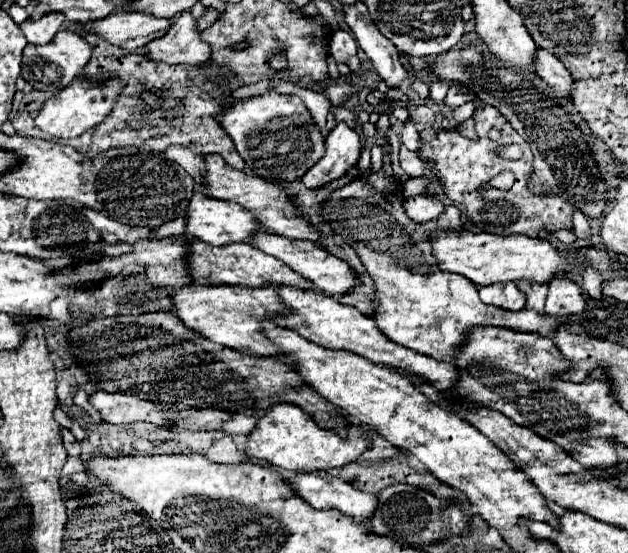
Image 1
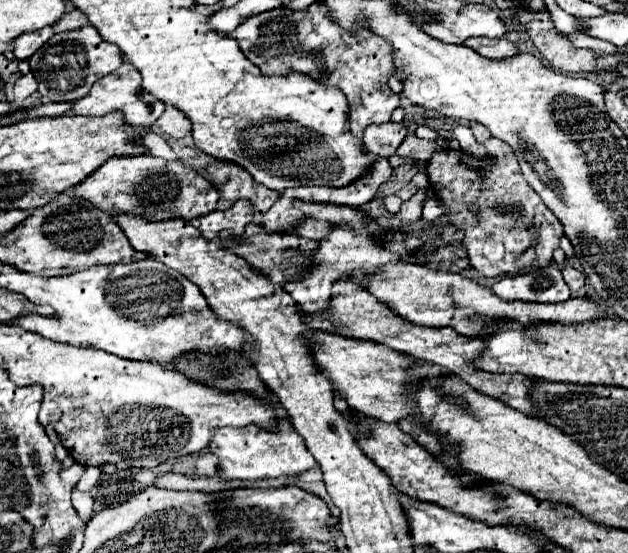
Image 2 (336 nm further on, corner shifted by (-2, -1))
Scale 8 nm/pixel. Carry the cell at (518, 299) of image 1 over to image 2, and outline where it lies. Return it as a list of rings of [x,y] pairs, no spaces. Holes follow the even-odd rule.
[[[547,266],[533,274],[505,276],[491,288],[499,298],[523,300],[523,302],[565,302],[571,298],[569,286],[565,284],[561,270]]]

